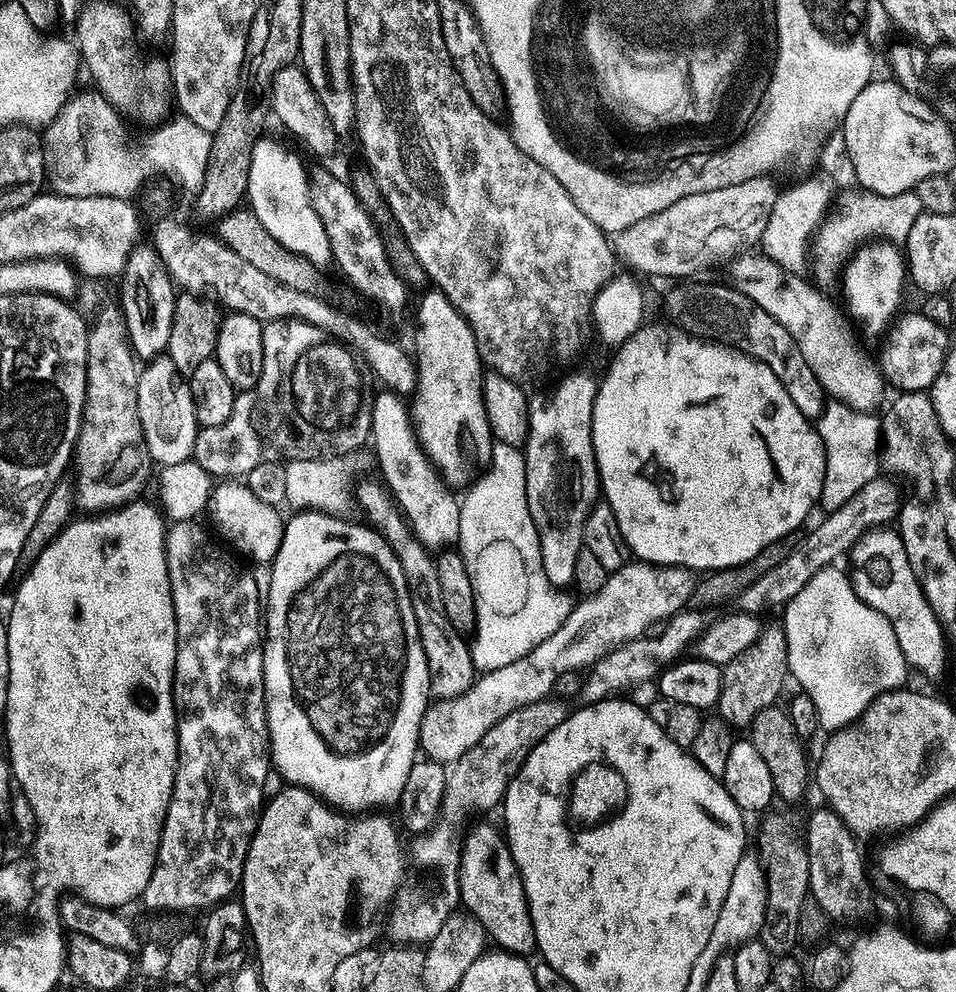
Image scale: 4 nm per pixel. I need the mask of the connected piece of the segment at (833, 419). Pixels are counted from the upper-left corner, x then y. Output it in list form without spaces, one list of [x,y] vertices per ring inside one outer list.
[[[827,399],[814,427],[824,450],[823,488],[820,504],[825,511],[841,508],[866,484],[874,480],[880,467],[880,419],[868,412],[854,411],[844,403]]]

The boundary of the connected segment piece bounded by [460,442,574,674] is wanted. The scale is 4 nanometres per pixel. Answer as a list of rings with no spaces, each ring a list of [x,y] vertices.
[[[493,443],[492,461],[471,481],[468,490],[462,496],[460,522],[466,529],[466,540],[468,536],[466,559],[476,603],[476,627],[470,647],[476,671],[483,674],[510,666],[510,662],[518,662],[518,658],[530,654],[538,642],[550,638],[550,634],[562,626],[574,604],[564,597],[563,591],[557,590],[549,582],[542,570],[538,530],[530,518],[530,506],[526,502],[526,462],[523,451],[512,445]]]

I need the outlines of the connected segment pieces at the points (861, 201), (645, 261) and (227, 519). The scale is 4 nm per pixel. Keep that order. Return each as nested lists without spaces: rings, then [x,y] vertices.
[[[855,190],[856,192],[842,193],[837,197],[833,210],[824,218],[816,229],[810,244],[810,273],[812,272],[813,281],[821,287],[827,288],[836,278],[839,277],[841,270],[848,257],[860,246],[860,244],[882,239],[895,244],[902,244],[909,236],[909,232],[914,222],[922,213],[923,208],[916,192],[903,192],[892,196],[876,195],[873,192]]]
[[[751,176],[748,180],[738,182],[734,186],[724,186],[705,193],[692,194],[674,202],[672,206],[661,212],[642,218],[642,222],[634,222],[634,226],[626,226],[626,230],[615,233],[614,251],[621,265],[629,264],[633,273],[645,272],[648,276],[680,276],[676,278],[692,278],[699,268],[712,264],[715,260],[727,261],[729,258],[755,249],[760,243],[770,212],[774,208],[778,188],[772,185],[773,177]]]
[[[224,480],[217,483],[208,496],[206,516],[209,516],[213,524],[211,527],[224,535],[229,541],[226,542],[237,553],[243,552],[253,559],[253,563],[268,564],[275,558],[284,533],[285,521],[279,512],[275,505],[262,503],[247,483],[240,480]]]

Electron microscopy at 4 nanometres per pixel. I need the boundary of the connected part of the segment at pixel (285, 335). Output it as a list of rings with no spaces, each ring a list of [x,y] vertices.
[[[287,318],[284,320],[270,320],[264,324],[264,337],[262,338],[262,374],[253,388],[243,389],[237,395],[234,402],[234,410],[230,410],[230,418],[222,422],[222,426],[210,426],[209,428],[200,428],[197,434],[192,455],[214,478],[244,478],[248,472],[254,470],[256,466],[263,463],[274,463],[276,461],[287,462],[290,460],[327,460],[333,456],[346,456],[357,450],[363,449],[369,443],[371,430],[372,402],[374,397],[374,377],[369,371],[369,366],[352,348],[346,344],[340,343],[334,337],[328,336],[318,326],[308,324],[304,320]]]

